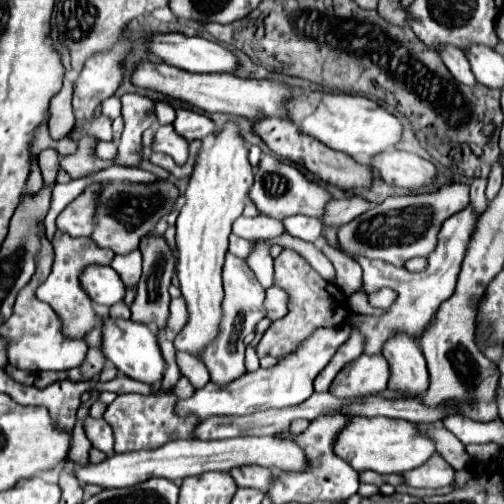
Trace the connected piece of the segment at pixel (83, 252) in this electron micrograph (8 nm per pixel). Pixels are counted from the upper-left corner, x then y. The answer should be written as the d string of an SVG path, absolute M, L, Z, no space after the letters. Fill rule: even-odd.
M63 232L55 234L53 248L55 248L53 270L47 276L47 280L37 288L37 298L41 302L47 302L57 312L57 316L63 320L67 336L71 336L71 338L85 338L85 334L97 324L99 316L97 316L97 312L93 308L91 298L85 294L79 278L81 278L83 270L87 266L91 266L91 264L109 266L113 256L115 256L115 252L111 252L107 248L97 248L89 238L71 238L71 236L63 234Z

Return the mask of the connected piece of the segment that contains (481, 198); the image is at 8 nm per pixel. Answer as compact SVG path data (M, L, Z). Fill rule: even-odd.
M475 178L471 182L471 204L475 204L475 208L483 208L483 204L487 202L485 188L487 188L487 178Z

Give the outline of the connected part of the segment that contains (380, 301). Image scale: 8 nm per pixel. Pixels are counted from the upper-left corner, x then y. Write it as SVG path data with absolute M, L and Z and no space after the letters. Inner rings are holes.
M381 288L375 298L369 298L371 306L377 306L377 308L391 308L391 304L395 302L395 292L391 288Z

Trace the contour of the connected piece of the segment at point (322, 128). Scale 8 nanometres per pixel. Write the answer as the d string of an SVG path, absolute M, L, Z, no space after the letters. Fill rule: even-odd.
M303 92L303 96L295 96L295 104L291 106L291 120L301 128L301 132L315 136L329 148L341 150L355 160L369 160L381 152L395 150L403 138L401 120L365 96Z

